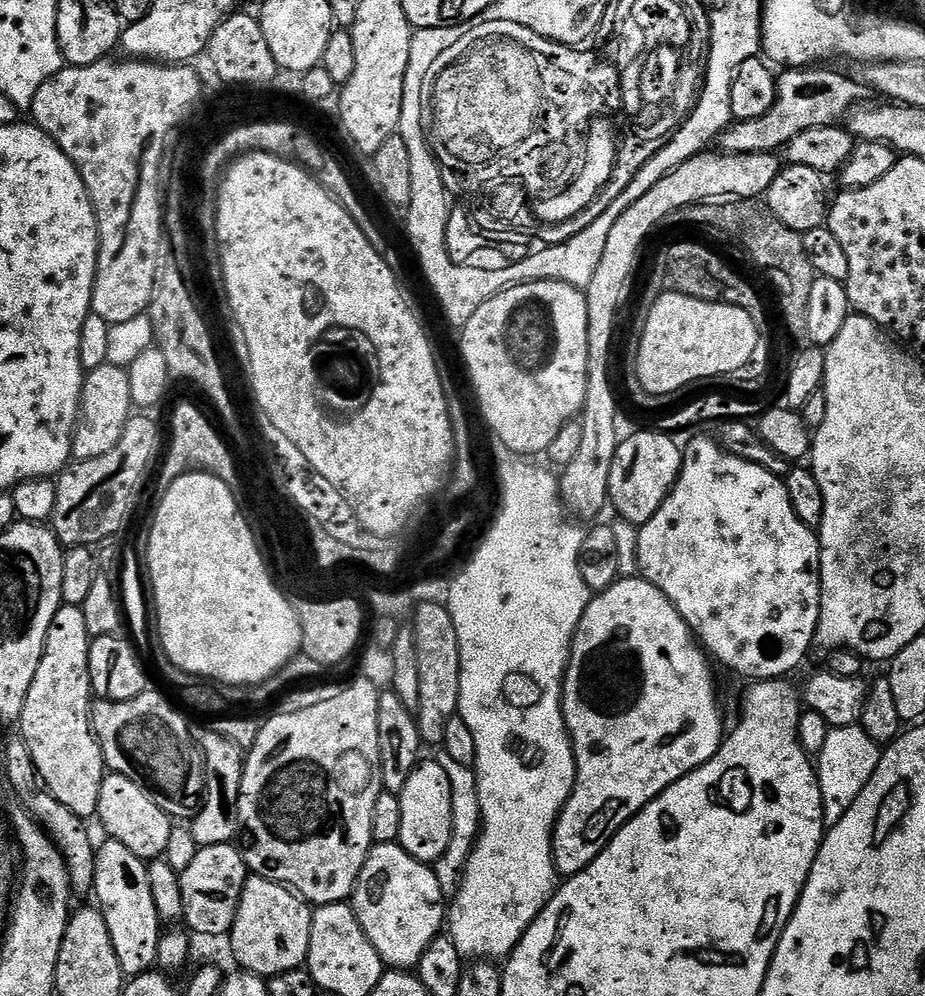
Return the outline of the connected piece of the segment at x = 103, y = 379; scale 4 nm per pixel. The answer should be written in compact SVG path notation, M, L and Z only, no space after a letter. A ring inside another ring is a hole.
M107 363L98 366L98 370L85 372L80 395L80 418L75 432L72 433L72 460L98 458L98 454L107 454L114 450L133 414L128 369Z

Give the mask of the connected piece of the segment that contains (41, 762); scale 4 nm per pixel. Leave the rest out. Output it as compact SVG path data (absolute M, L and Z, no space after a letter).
M75 604L61 606L58 614L54 614L54 622L50 622L42 662L38 662L34 682L30 682L30 694L26 694L26 710L22 710L18 721L19 735L26 746L30 746L34 766L38 766L46 786L50 786L50 794L69 810L74 810L74 814L85 818L96 816L98 794L102 794L106 775L104 755L92 731L92 641L93 637L86 630L83 607Z

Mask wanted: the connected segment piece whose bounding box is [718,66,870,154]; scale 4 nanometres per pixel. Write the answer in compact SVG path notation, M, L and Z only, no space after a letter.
M809 66L781 71L776 79L776 101L758 118L736 120L728 125L718 137L718 144L725 153L762 154L779 153L802 130L814 130L818 126L839 125L849 110L860 101L867 101L870 90L855 75L843 76L828 68L832 66Z

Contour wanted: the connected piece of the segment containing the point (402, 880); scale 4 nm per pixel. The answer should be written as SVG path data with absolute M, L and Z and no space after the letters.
M399 843L376 844L368 853L362 866L362 874L352 891L350 903L366 938L370 938L374 950L378 950L381 960L392 970L415 969L422 954L426 954L430 942L434 942L441 935L446 924L446 893L439 884L436 873L429 865L406 854L406 850Z

